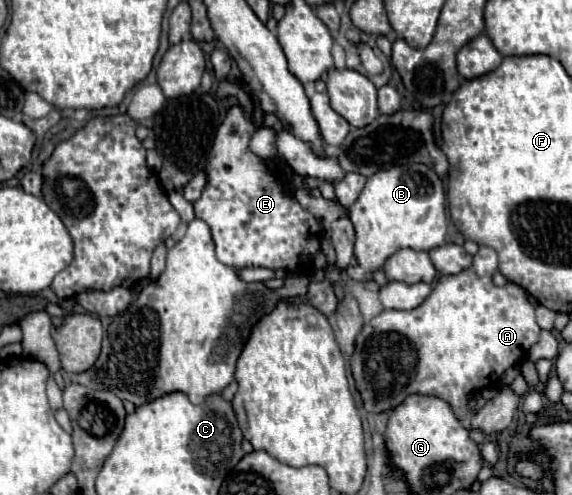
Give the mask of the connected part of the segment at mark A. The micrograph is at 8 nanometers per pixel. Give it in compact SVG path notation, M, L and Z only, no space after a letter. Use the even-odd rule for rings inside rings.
M481 246L479 252L473 256L473 266L459 272L459 274L453 274L453 276L441 276L439 282L435 284L433 292L429 294L429 298L415 310L383 310L379 316L375 316L369 324L363 326L363 330L359 332L357 340L355 340L355 350L353 350L353 356L351 356L351 374L355 378L355 386L357 386L357 392L361 394L363 398L363 408L367 410L367 414L381 414L381 412L391 412L395 410L407 396L413 396L413 394L427 394L427 396L437 396L441 400L445 400L453 414L457 416L457 420L465 420L469 416L469 396L475 392L475 390L483 390L487 388L491 382L497 382L497 378L511 366L515 366L519 360L525 360L527 354L529 354L529 348L539 340L539 332L541 328L537 326L535 322L535 302L533 298L517 284L507 284L503 288L495 286L493 284L493 274L497 272L497 252L489 246Z

